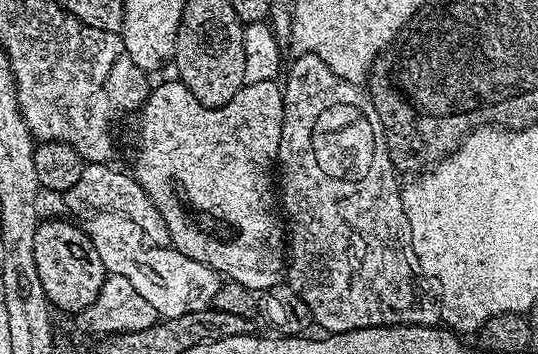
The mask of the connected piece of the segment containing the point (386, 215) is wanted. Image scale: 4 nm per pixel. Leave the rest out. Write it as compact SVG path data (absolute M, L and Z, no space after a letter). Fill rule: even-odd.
M312 52L295 57L292 65L287 65L286 75L282 80L284 90L284 121L282 122L282 138L278 146L278 200L286 217L286 232L290 237L290 247L286 252L286 282L306 302L313 321L324 327L325 333L349 332L363 328L377 328L383 324L417 324L418 326L436 326L441 323L440 301L434 291L434 284L429 277L422 274L416 263L416 255L412 249L412 231L404 209L405 197L400 197L398 173L386 146L384 127L378 122L378 110L374 110L371 100L357 85L346 82L322 62Z

